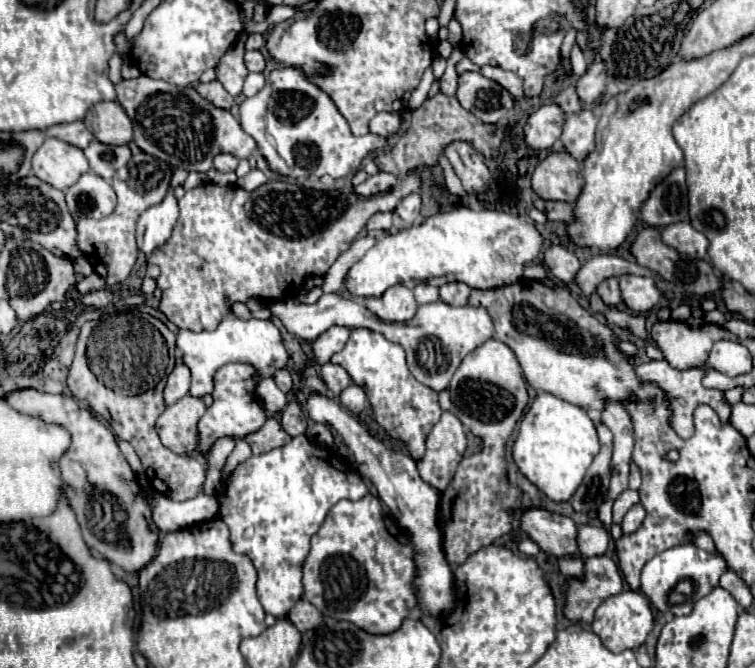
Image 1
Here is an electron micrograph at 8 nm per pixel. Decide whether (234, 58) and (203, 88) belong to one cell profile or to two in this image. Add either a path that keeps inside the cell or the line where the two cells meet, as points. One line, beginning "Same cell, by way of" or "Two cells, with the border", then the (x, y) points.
Two cells, with the border (217, 80), (237, 100)

